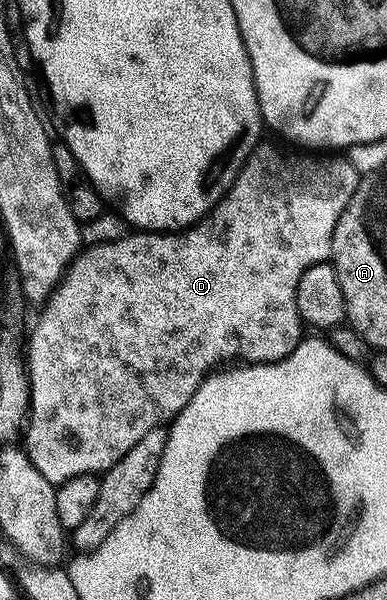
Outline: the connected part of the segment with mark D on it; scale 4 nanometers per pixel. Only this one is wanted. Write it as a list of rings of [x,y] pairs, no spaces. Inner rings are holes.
[[[257,145],[253,149],[252,155],[245,160],[244,167],[236,173],[230,189],[196,225],[179,232],[129,232],[113,242],[84,246],[69,264],[64,279],[53,288],[48,301],[39,307],[36,327],[33,328],[32,335],[29,333],[26,338],[29,404],[22,446],[34,468],[38,468],[38,472],[42,472],[46,480],[59,484],[70,480],[70,476],[104,474],[112,465],[118,464],[146,432],[171,423],[182,412],[182,408],[190,404],[205,376],[225,364],[281,362],[302,341],[302,323],[296,303],[298,280],[302,280],[302,272],[306,268],[331,259],[334,228],[350,196],[354,196],[358,171],[344,156],[317,156],[312,152],[291,154],[288,150],[264,145]]]

